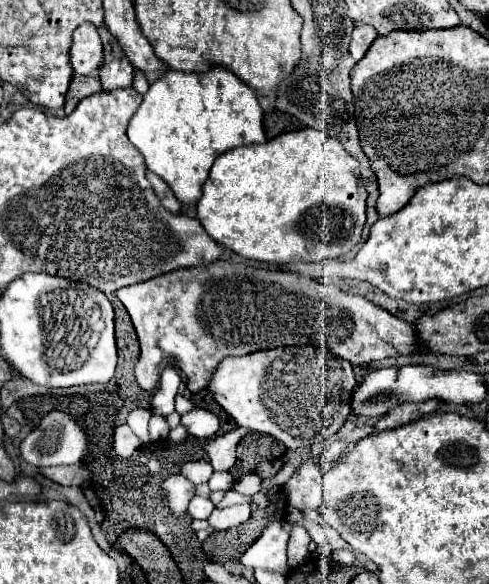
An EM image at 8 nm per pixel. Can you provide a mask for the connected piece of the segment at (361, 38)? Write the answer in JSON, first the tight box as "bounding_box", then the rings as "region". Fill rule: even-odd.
{"bounding_box":[349,25,377,61],"region":[[[357,25],[353,29],[353,35],[351,35],[351,45],[349,45],[349,53],[355,61],[359,61],[367,49],[371,47],[371,43],[375,41],[377,37],[377,31],[371,27],[371,25]]]}

